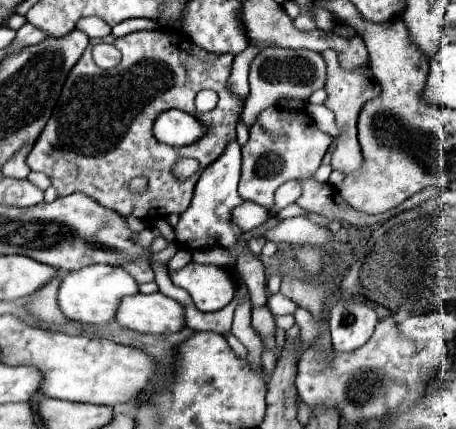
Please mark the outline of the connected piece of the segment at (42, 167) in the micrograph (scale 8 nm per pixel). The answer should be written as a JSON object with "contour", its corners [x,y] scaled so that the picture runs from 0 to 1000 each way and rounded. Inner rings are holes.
{"contour":[[[377,65],[303,70],[268,89],[241,79],[224,93],[197,93],[197,107],[136,205],[114,280],[105,280],[88,326],[61,359],[66,396],[101,406],[127,457],[180,448],[268,503],[316,513],[342,494],[346,503],[399,499],[417,480],[439,406],[386,424],[373,406],[377,382],[395,368],[430,368],[443,401],[518,322],[518,289],[535,238],[500,205],[509,145],[513,126],[456,121],[421,103],[404,75]],[[211,98],[250,103],[268,121],[268,145],[237,168],[215,159],[202,140],[202,107]],[[443,205],[465,205],[482,224],[478,247],[456,266],[434,266],[425,252],[425,228]],[[368,252],[434,270],[452,298],[447,317],[399,345],[351,336],[333,312],[333,280]],[[294,410],[329,410],[325,443],[303,457],[276,438],[276,424]]]}

